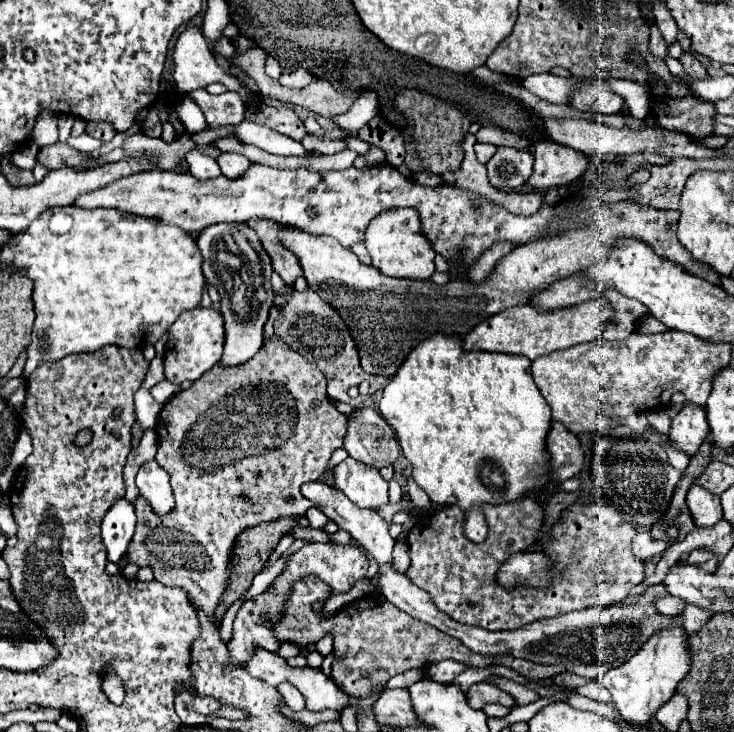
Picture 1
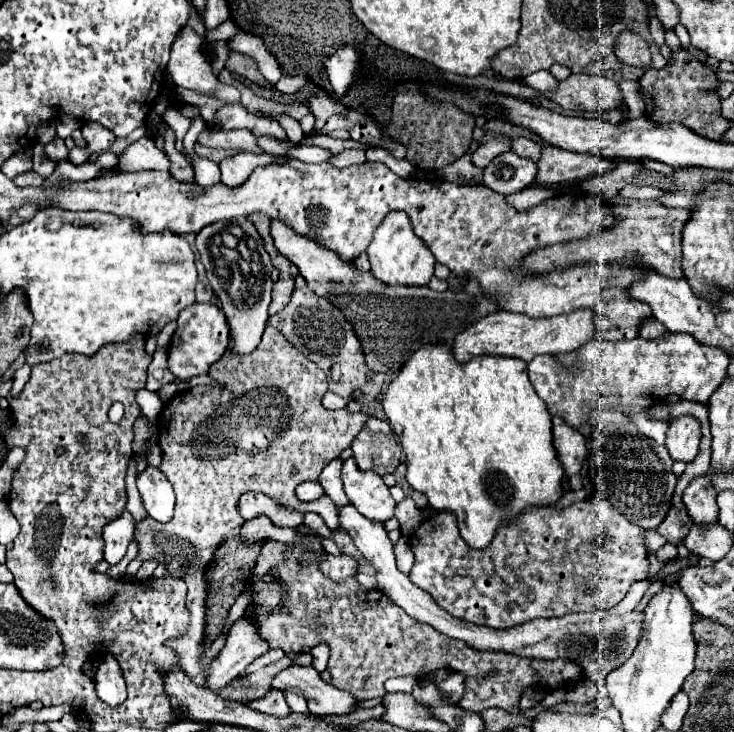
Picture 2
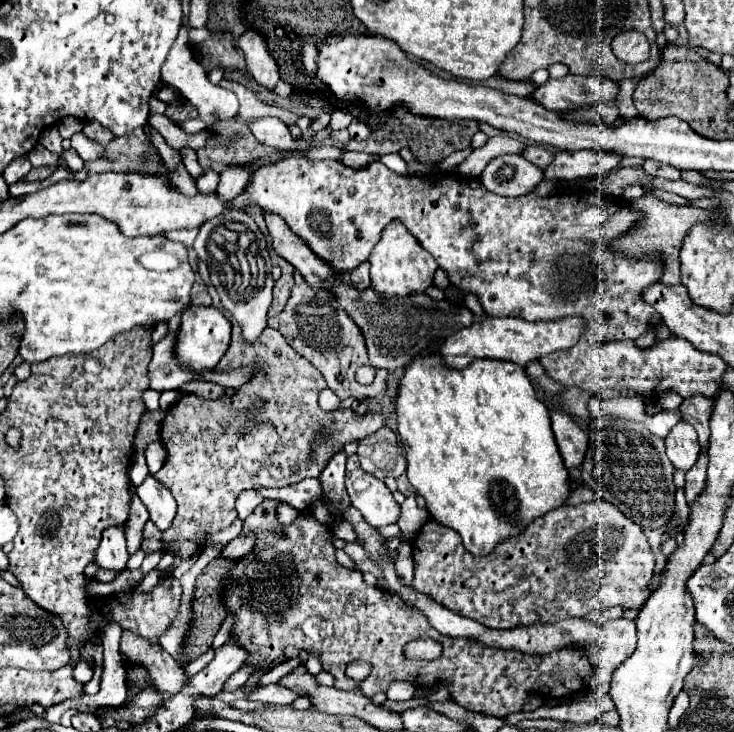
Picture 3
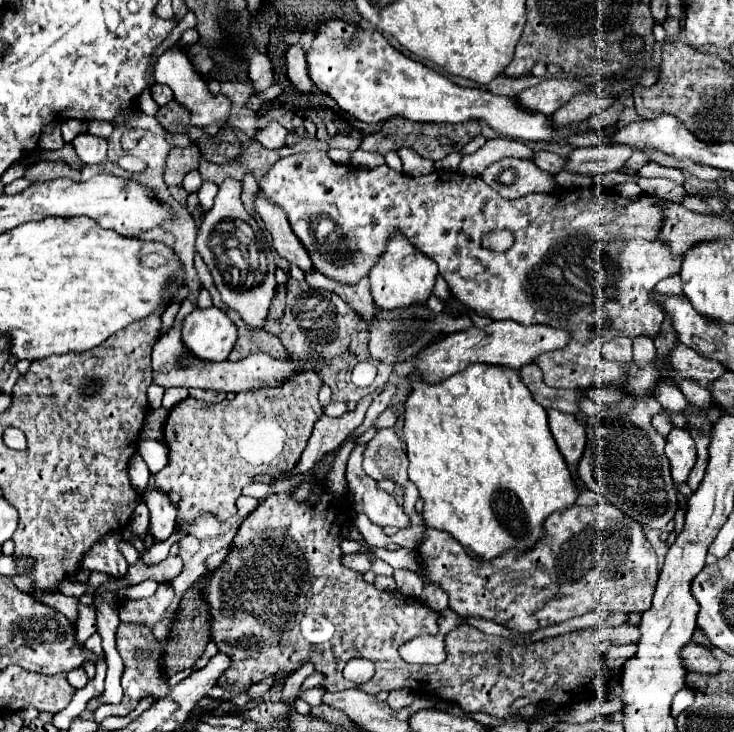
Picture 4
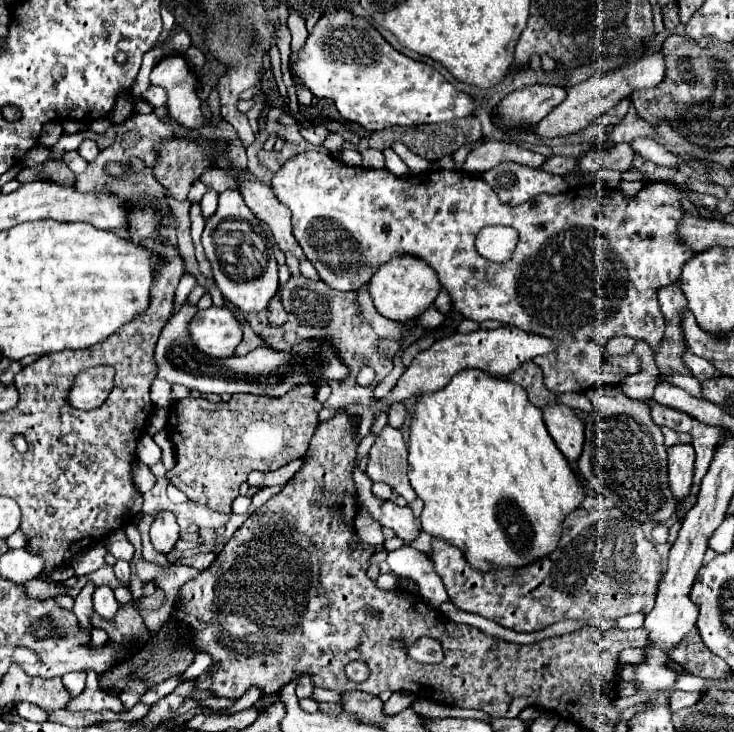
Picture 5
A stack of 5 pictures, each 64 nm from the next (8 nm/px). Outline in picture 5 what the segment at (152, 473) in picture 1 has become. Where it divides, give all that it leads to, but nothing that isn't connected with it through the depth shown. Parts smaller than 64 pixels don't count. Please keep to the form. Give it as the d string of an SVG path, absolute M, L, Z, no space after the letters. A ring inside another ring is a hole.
M162 512L154 520L150 528L150 540L154 548L162 554L170 554L176 548L176 542L180 540L180 526L172 512Z

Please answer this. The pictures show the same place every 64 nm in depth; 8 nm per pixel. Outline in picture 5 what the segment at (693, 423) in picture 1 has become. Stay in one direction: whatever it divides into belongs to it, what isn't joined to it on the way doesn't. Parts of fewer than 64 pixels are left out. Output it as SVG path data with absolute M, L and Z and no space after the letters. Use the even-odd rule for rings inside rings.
M678 444L668 448L668 486L680 508L682 500L690 494L694 478L694 448L690 444Z

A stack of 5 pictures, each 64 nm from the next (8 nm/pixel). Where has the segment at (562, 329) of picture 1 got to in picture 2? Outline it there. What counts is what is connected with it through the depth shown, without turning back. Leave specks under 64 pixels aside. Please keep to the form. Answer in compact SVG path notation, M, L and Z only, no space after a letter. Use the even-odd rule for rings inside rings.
M590 308L572 312L572 314L560 314L552 318L528 318L526 314L512 314L512 312L494 312L484 316L484 320L478 320L472 324L472 328L466 328L460 332L452 342L452 354L456 362L468 362L474 356L492 354L492 356L508 356L508 358L520 358L524 362L530 362L538 354L560 354L560 352L572 352L584 342L592 340L594 336L594 312Z

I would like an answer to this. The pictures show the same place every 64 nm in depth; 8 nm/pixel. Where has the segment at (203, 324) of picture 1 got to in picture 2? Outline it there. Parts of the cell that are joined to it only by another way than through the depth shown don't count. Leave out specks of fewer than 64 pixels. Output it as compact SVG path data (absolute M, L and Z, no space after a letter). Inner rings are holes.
M192 304L192 308L184 308L178 316L178 328L168 346L168 366L178 380L190 380L192 376L208 374L210 366L218 362L228 346L230 328L226 316L214 304Z

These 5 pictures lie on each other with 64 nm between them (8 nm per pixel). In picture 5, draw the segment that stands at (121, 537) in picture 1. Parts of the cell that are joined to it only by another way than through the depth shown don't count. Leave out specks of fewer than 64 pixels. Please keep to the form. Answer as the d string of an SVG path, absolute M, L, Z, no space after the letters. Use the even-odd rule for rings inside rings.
M92 544L90 548L86 548L78 558L72 560L72 568L74 568L76 576L90 574L96 568L100 568L102 564L106 564L106 554L108 554L108 550L102 544ZM118 560L118 562L114 564L114 572L116 572L116 578L118 578L120 582L128 584L128 580L130 580L130 564L128 564L126 560Z

